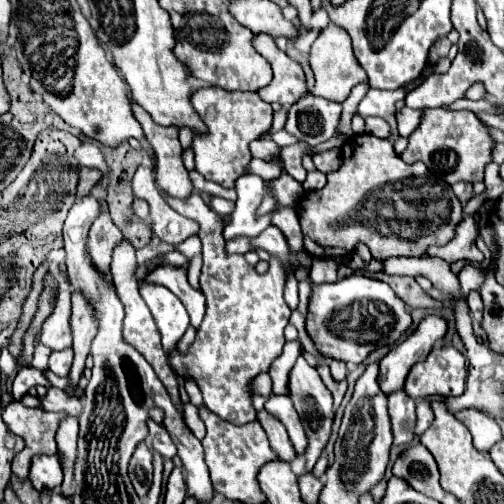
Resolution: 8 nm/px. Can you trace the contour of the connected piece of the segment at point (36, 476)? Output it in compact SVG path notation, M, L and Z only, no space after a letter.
M34 456L28 478L38 492L58 490L62 484L62 468L60 468L58 458L56 456Z

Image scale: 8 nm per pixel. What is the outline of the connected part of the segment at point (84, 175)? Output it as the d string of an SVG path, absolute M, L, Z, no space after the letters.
M80 168L80 184L78 184L78 196L84 198L92 192L92 188L102 180L102 170L94 170L94 168Z

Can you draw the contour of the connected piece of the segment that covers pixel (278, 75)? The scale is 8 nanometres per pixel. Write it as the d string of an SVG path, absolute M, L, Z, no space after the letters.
M256 34L254 48L270 62L274 78L266 88L260 88L258 94L264 102L278 102L280 106L292 106L296 100L306 96L306 78L298 62L288 58L276 42L266 34Z

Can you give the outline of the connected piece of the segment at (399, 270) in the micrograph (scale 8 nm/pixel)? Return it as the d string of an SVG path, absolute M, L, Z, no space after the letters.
M390 258L384 260L384 272L398 276L424 276L434 288L444 292L458 292L456 274L452 274L450 264L440 258Z

